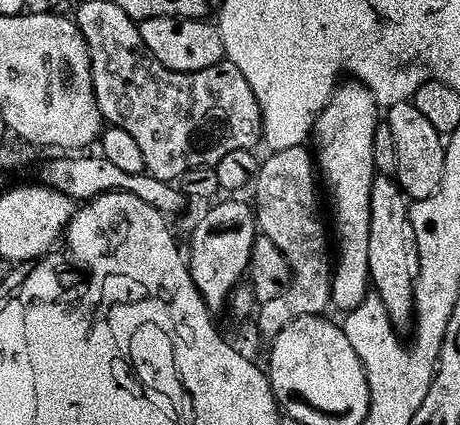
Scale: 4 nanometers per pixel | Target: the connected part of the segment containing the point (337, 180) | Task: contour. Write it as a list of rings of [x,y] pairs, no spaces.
[[[346,81],[334,88],[328,105],[324,105],[318,120],[314,122],[312,132],[316,167],[321,182],[326,182],[326,187],[330,190],[330,203],[334,206],[334,231],[338,234],[338,259],[336,255],[329,302],[338,306],[342,313],[360,305],[371,286],[368,269],[368,217],[370,190],[376,178],[372,137],[379,122],[380,108],[368,88],[357,81]]]

